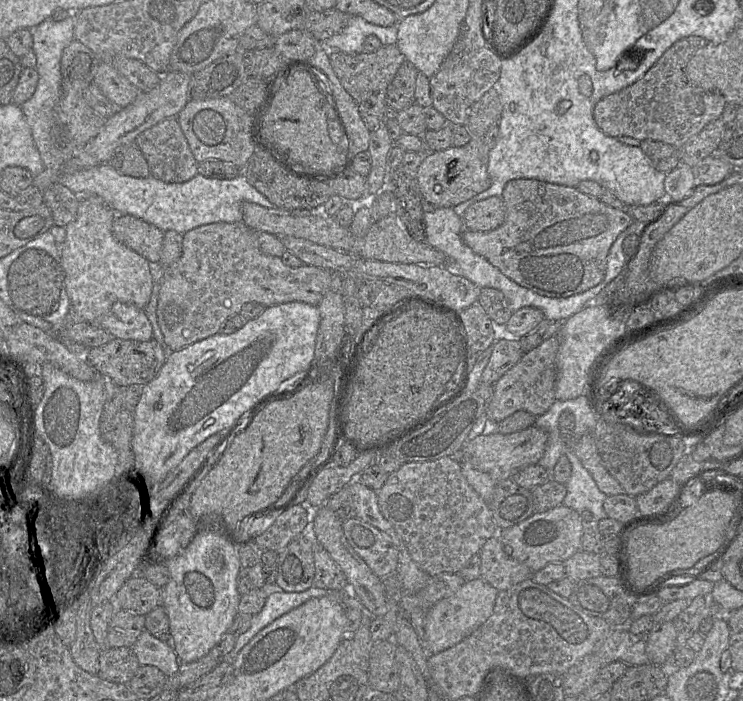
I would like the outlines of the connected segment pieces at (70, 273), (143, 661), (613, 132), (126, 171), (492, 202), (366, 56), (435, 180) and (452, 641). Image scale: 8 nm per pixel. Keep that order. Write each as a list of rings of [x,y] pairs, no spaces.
[[[80,195],[76,217],[65,226],[65,240],[59,248],[64,286],[72,307],[72,323],[95,324],[95,320],[115,302],[144,309],[150,300],[153,264],[114,237],[112,224],[116,216],[117,213],[100,197]]]
[[[143,630],[130,648],[141,666],[155,666],[166,677],[174,675],[181,664],[175,651],[167,643],[146,630]]]
[[[699,36],[675,42],[641,79],[596,103],[593,118],[597,127],[610,137],[654,140],[678,149],[707,124],[721,118],[727,104],[725,98],[693,85],[685,75],[688,61],[706,44],[707,41]]]
[[[135,142],[118,147],[107,164],[122,175],[134,178],[151,176],[147,160]]]
[[[489,197],[470,205],[462,216],[465,229],[488,232],[500,227],[506,218],[502,197]]]
[[[397,45],[381,46],[371,53],[347,54],[330,52],[330,65],[347,93],[357,103],[360,116],[371,132],[376,130],[384,121],[386,92],[394,79],[405,57]]]
[[[471,138],[462,147],[449,147],[438,152],[426,152],[415,173],[422,198],[436,208],[454,208],[481,192],[491,185],[488,175],[489,149],[482,138]]]
[[[482,578],[465,582],[454,594],[435,603],[427,612],[423,646],[428,654],[436,654],[455,646],[478,629],[493,613],[498,590]]]

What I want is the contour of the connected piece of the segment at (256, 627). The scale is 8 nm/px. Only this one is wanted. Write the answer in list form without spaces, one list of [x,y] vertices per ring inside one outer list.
[[[312,586],[303,592],[276,592],[273,591],[266,598],[262,610],[255,616],[252,616],[250,628],[241,634],[235,643],[234,648],[229,652],[223,661],[232,664],[241,649],[264,627],[268,626],[277,618],[288,613],[289,611],[301,606],[303,603],[312,598],[327,596],[330,599],[338,599],[345,605],[348,600],[348,591],[337,591],[321,589]]]

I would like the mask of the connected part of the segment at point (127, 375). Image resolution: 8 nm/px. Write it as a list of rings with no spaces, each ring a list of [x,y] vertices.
[[[112,338],[108,343],[90,348],[84,354],[86,361],[104,378],[119,387],[146,385],[153,380],[164,365],[167,350],[155,339],[149,341]]]

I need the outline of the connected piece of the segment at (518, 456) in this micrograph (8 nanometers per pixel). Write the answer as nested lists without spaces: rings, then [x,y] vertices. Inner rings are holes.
[[[534,425],[510,434],[488,432],[466,441],[459,454],[459,460],[469,461],[474,468],[489,474],[495,482],[499,482],[510,479],[529,465],[537,464],[545,452],[547,440],[547,433]]]

